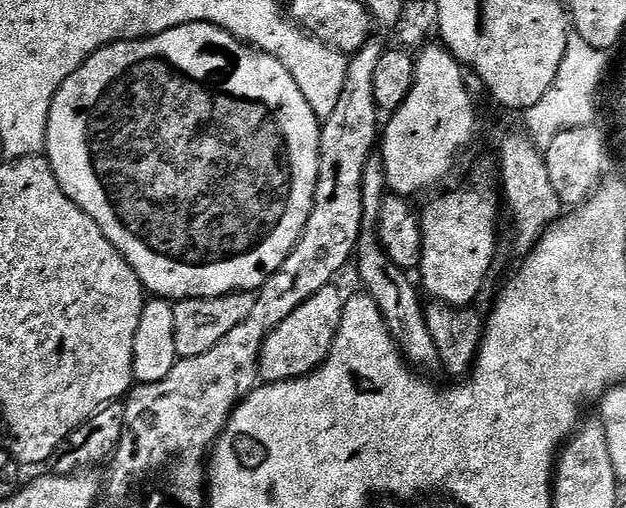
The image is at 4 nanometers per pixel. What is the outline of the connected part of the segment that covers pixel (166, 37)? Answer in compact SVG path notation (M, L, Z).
M180 24L177 28L160 32L158 36L147 36L144 40L118 40L116 44L109 44L107 47L99 49L95 54L91 54L91 58L87 58L87 62L83 62L83 66L79 66L79 70L75 70L75 74L71 74L71 78L67 78L67 82L63 82L63 86L59 86L59 90L51 102L45 152L47 153L48 162L53 168L55 178L67 194L67 198L71 198L71 202L75 202L97 223L99 230L103 230L105 237L121 251L121 257L133 267L135 274L146 289L154 297L176 302L179 300L194 300L195 298L227 296L231 292L256 293L258 288L262 288L276 274L279 266L283 266L283 262L299 242L315 202L317 175L320 166L321 130L322 121L318 120L316 114L311 110L307 98L303 98L299 86L295 86L295 78L291 78L291 74L287 74L287 70L277 59L265 52L259 52L255 48L243 46L241 41L234 40L231 34L227 34L223 29L210 24Z

